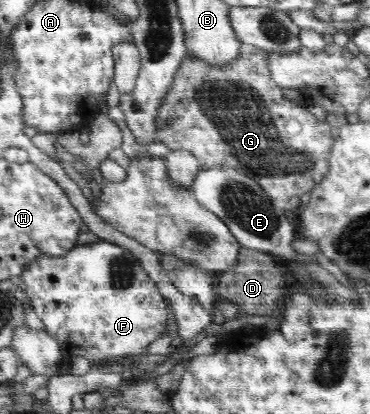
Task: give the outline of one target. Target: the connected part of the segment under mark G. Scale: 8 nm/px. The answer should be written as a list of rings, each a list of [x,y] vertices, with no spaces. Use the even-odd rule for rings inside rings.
[[[242,44],[240,55],[226,67],[215,67],[186,54],[172,85],[155,117],[156,139],[168,150],[193,154],[201,168],[227,165],[255,179],[275,202],[284,205],[291,197],[309,193],[329,171],[329,157],[335,139],[326,120],[318,120],[304,104],[290,101],[282,94],[269,71],[268,52]]]

